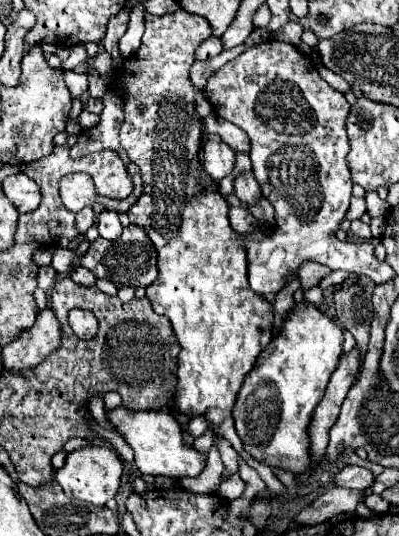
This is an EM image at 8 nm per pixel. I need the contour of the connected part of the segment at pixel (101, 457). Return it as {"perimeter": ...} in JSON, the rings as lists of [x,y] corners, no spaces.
{"perimeter":[[[85,446],[67,454],[65,466],[57,470],[55,480],[61,484],[63,492],[69,494],[69,498],[77,498],[95,506],[105,506],[107,500],[115,498],[119,490],[121,474],[123,474],[123,462],[115,454],[115,450],[105,446]]]}

